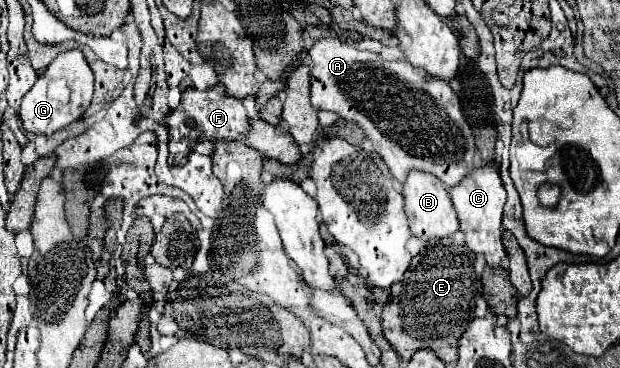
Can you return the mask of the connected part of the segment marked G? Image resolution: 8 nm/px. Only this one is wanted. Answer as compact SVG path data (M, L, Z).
M79 49L59 53L21 101L19 117L23 121L23 129L41 135L53 135L55 131L81 119L87 107L91 105L91 97L93 97L93 71L83 53Z

